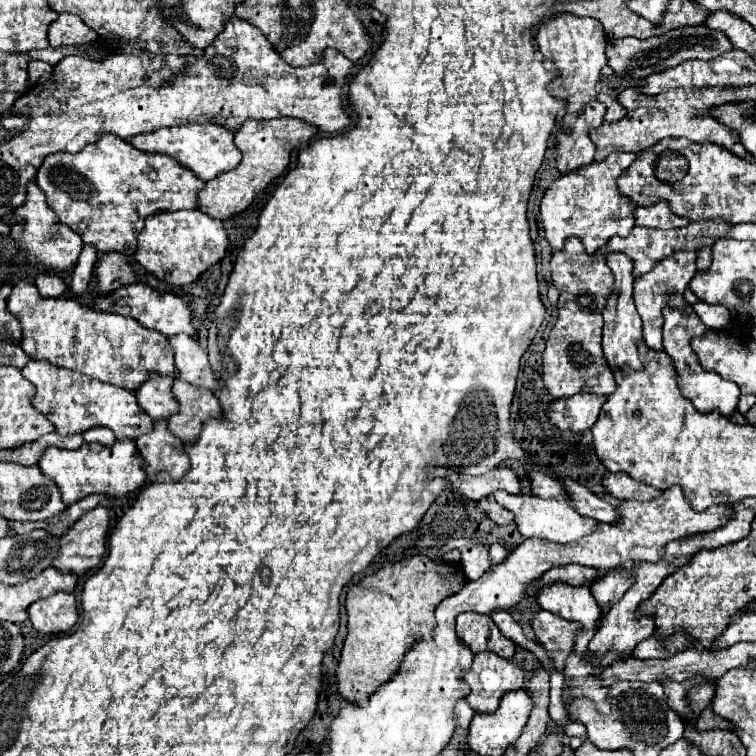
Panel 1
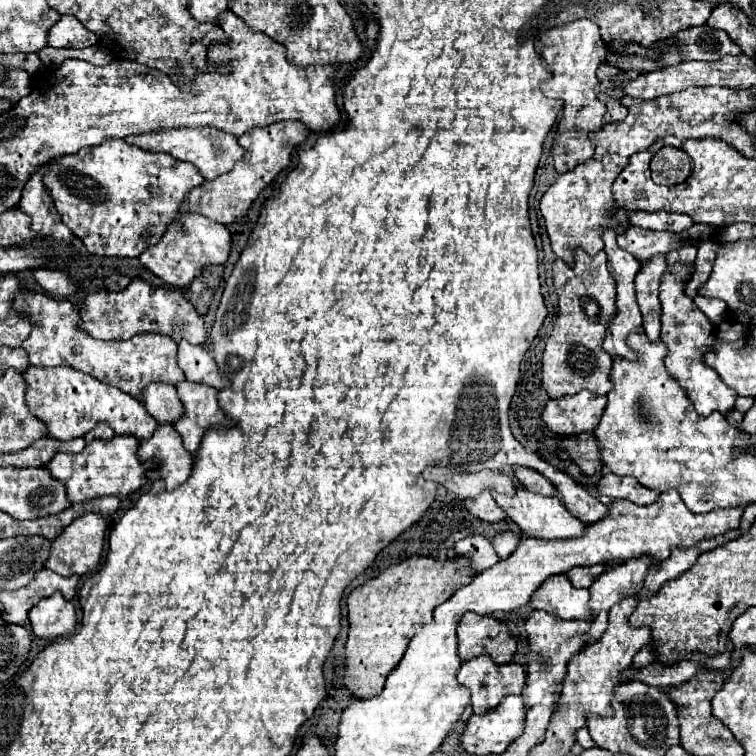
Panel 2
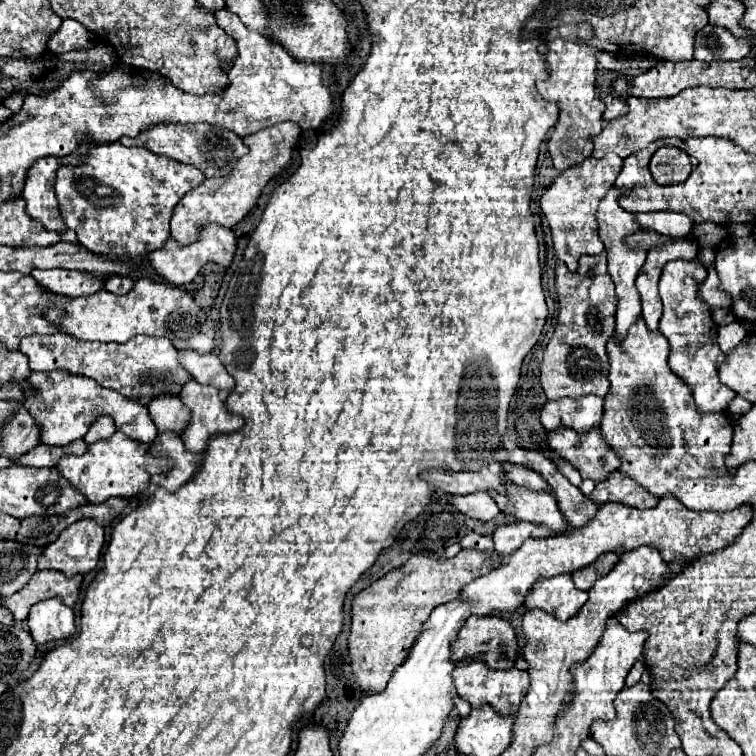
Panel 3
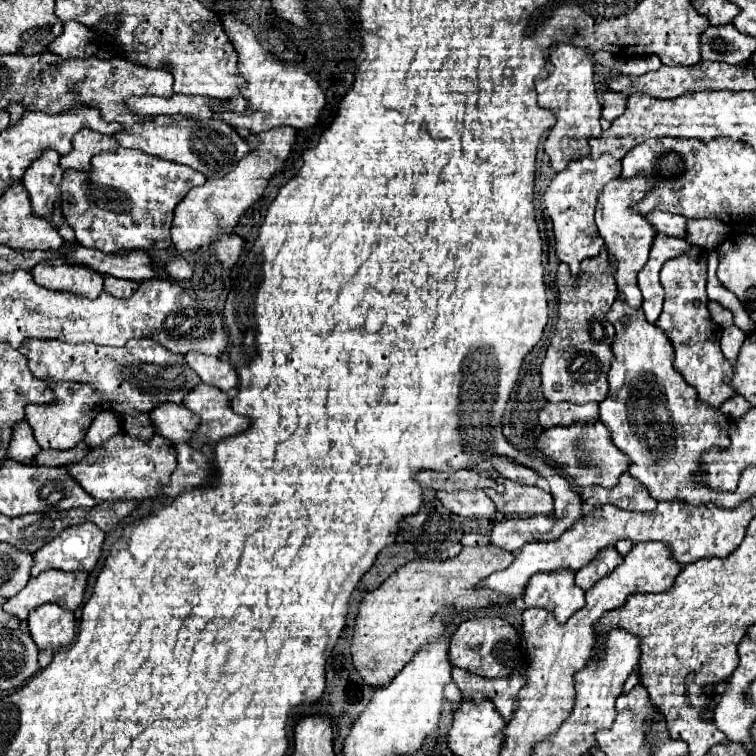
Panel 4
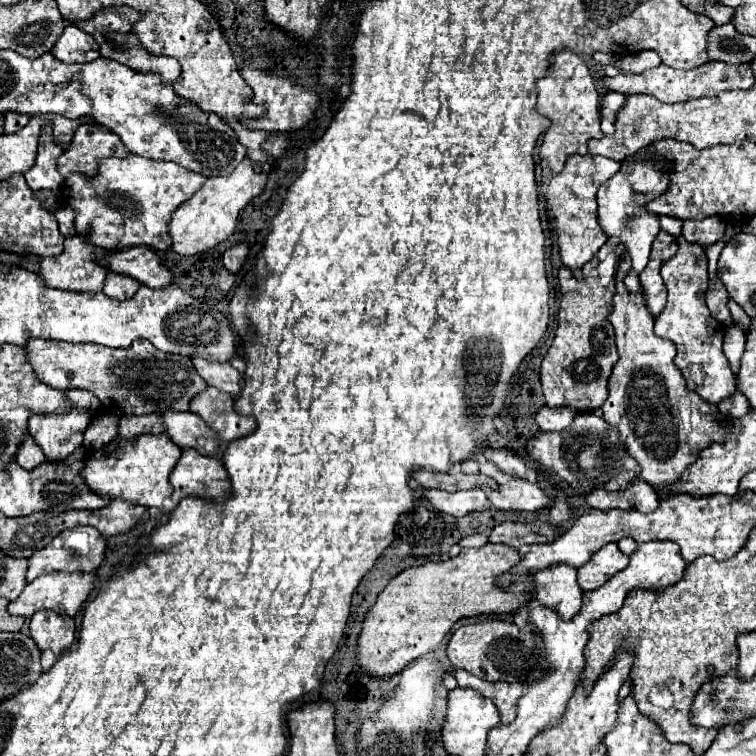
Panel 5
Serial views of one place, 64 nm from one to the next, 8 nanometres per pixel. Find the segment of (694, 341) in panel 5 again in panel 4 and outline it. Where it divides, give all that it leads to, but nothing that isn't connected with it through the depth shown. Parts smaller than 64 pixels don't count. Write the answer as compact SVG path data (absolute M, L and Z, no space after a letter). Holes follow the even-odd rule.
M692 246L684 256L668 260L660 270L660 282L664 288L664 310L656 326L668 336L674 346L674 368L684 376L684 380L696 388L698 400L710 408L720 408L736 392L724 382L732 362L724 358L720 350L722 328L716 326L708 312L706 296L706 258L708 252Z

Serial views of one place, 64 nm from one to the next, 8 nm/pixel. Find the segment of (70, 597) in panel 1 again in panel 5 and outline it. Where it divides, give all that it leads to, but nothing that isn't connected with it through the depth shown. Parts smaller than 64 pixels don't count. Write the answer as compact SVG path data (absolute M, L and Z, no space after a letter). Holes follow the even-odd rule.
M40 610L30 618L30 636L40 650L52 650L62 654L76 638L76 626L70 616L62 616L54 610Z

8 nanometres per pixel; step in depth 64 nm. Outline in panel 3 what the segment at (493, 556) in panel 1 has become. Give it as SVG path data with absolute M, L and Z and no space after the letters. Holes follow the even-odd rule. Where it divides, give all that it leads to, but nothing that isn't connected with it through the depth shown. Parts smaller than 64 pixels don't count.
M518 522L500 526L492 534L496 542L496 552L500 552L500 556L510 556L526 538L548 538L548 536L552 536L548 528L536 528L532 524L518 524Z

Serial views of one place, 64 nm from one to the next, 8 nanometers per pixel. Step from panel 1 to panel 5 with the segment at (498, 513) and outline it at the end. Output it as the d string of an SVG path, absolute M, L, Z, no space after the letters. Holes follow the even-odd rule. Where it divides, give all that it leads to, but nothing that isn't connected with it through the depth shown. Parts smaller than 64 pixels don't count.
M480 488L462 490L462 492L426 490L424 494L436 510L452 514L452 516L466 516L470 512L482 512L482 510L490 508L490 500L486 498L486 494Z

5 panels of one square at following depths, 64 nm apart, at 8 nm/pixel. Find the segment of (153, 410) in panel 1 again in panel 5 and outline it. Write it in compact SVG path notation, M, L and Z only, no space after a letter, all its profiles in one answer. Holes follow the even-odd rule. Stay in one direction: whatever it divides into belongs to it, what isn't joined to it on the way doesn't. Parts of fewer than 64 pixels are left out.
M164 410L164 412L160 412L160 420L164 422L164 428L166 428L164 432L180 448L186 448L186 446L196 448L198 446L196 442L198 442L200 436L216 438L216 434L194 412L172 412L172 410Z

